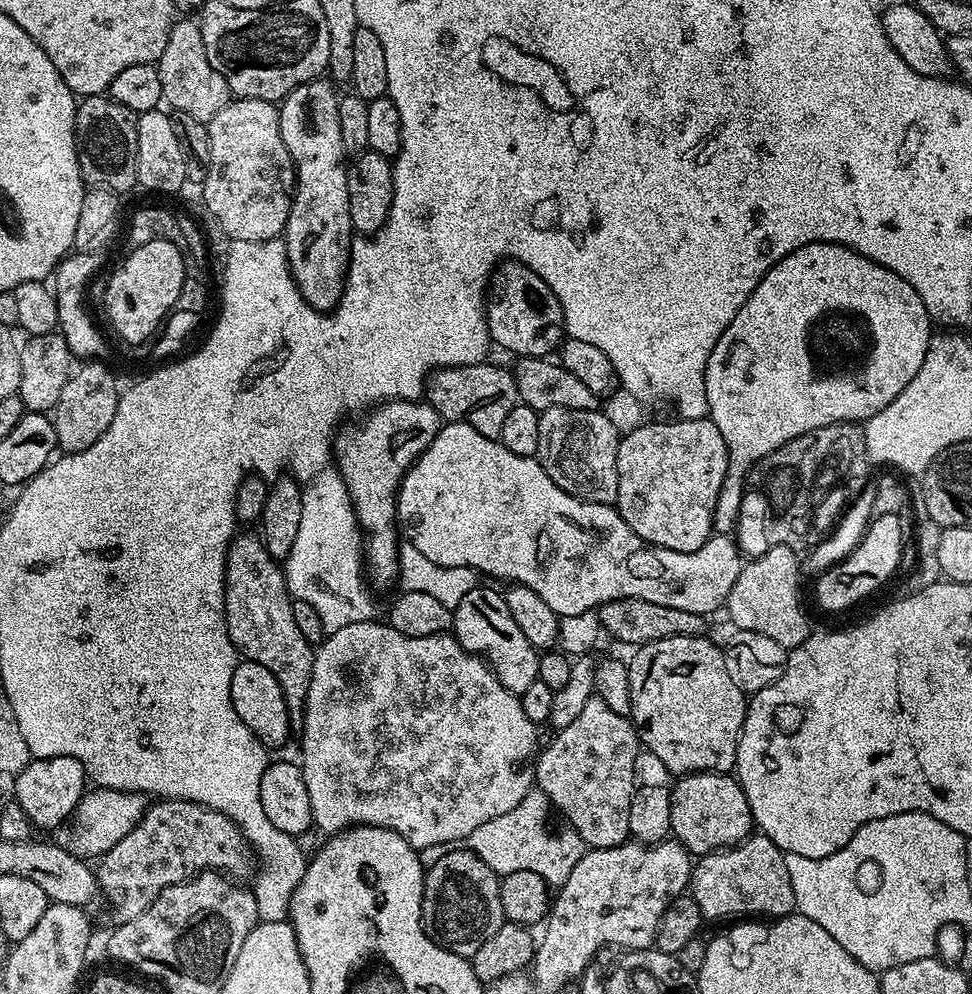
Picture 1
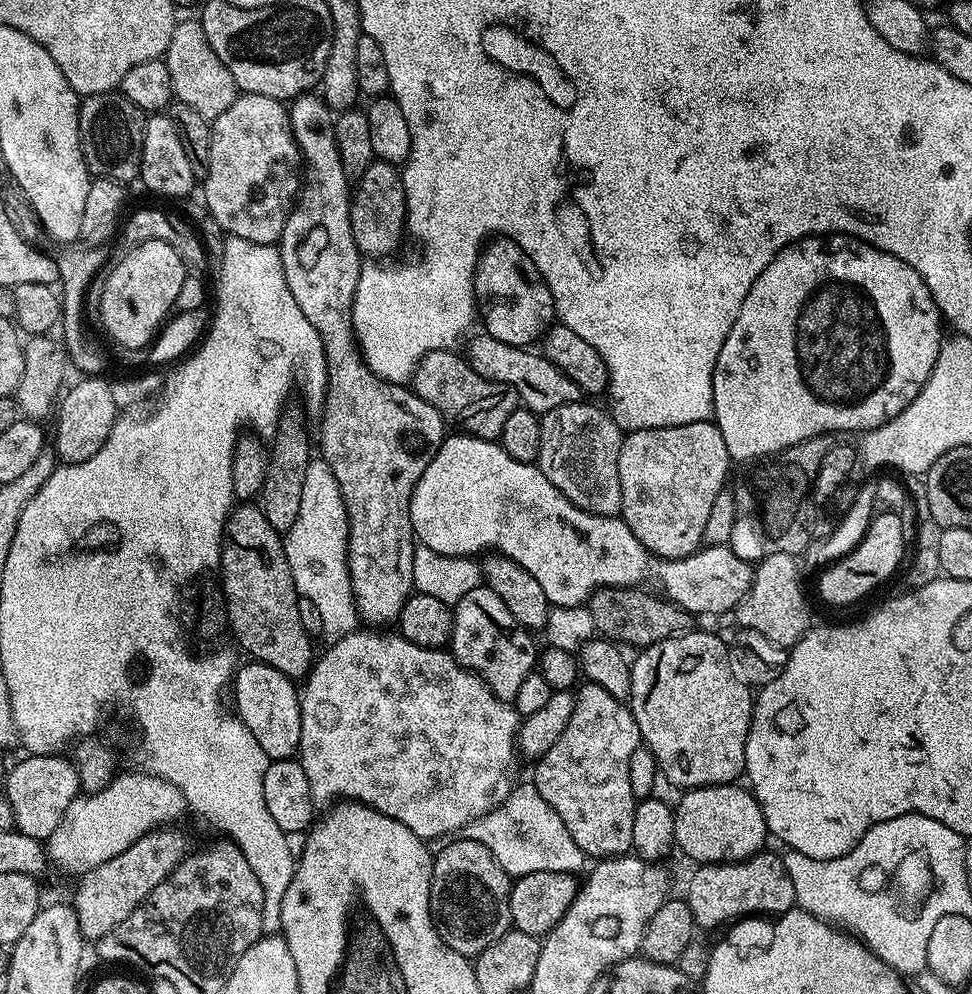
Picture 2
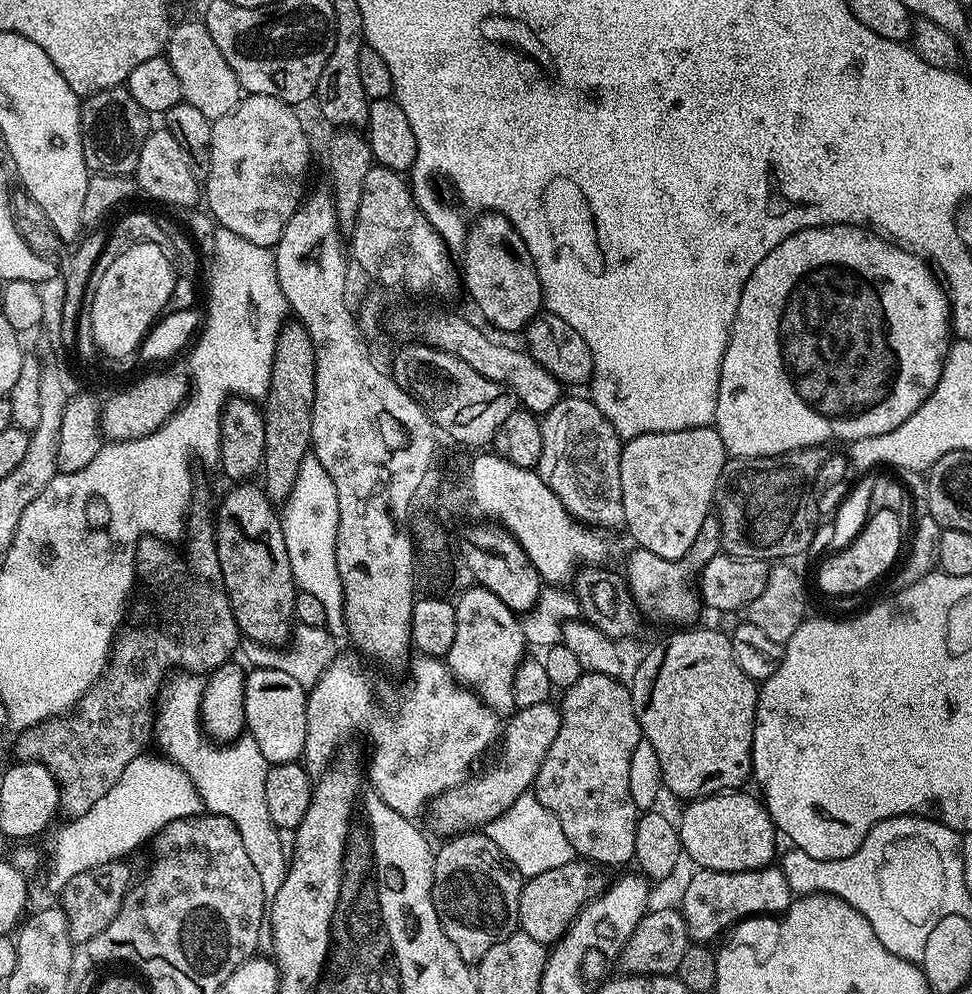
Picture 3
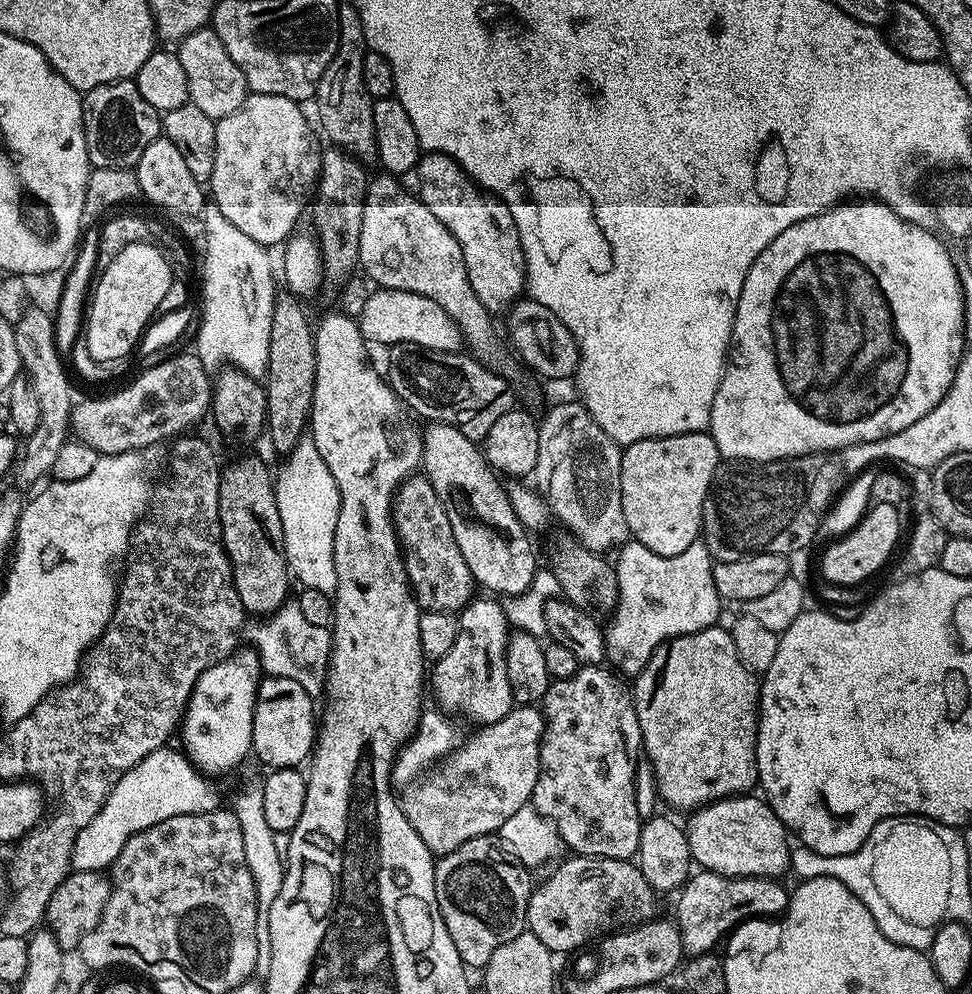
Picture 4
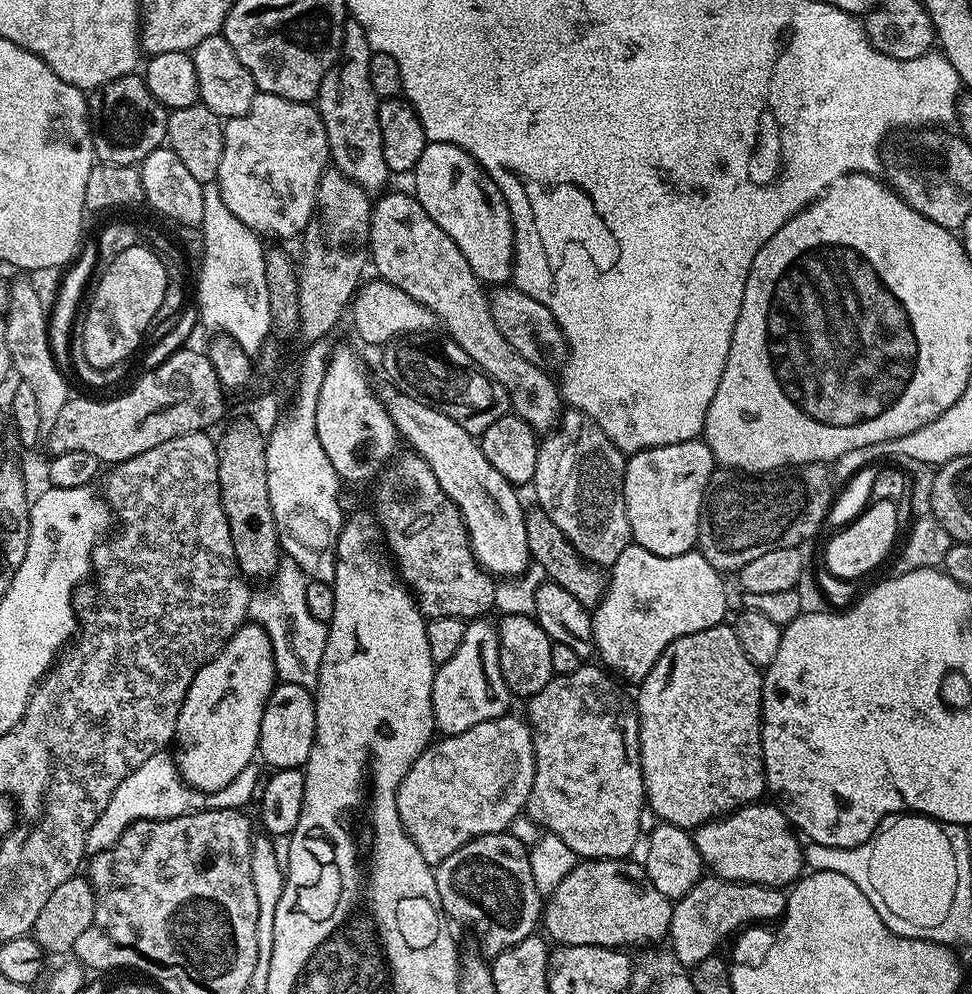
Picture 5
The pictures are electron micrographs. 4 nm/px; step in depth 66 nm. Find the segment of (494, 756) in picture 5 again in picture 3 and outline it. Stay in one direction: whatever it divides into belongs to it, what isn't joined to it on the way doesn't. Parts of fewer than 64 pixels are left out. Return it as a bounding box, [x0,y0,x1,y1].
[432,699,560,838]

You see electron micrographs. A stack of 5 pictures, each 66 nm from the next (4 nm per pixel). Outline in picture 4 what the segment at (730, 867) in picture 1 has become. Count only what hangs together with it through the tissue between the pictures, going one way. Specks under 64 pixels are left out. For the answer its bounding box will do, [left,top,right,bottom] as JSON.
[674,871,789,956]

